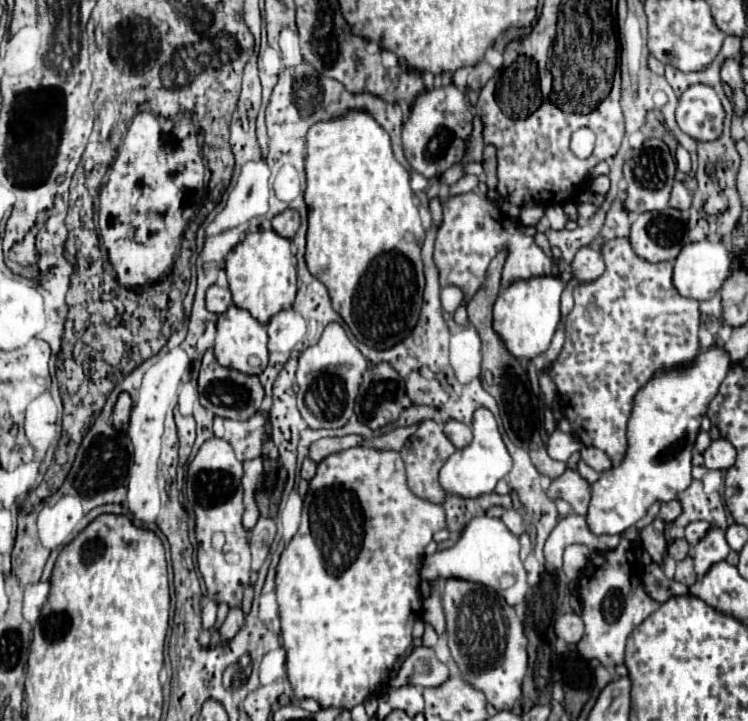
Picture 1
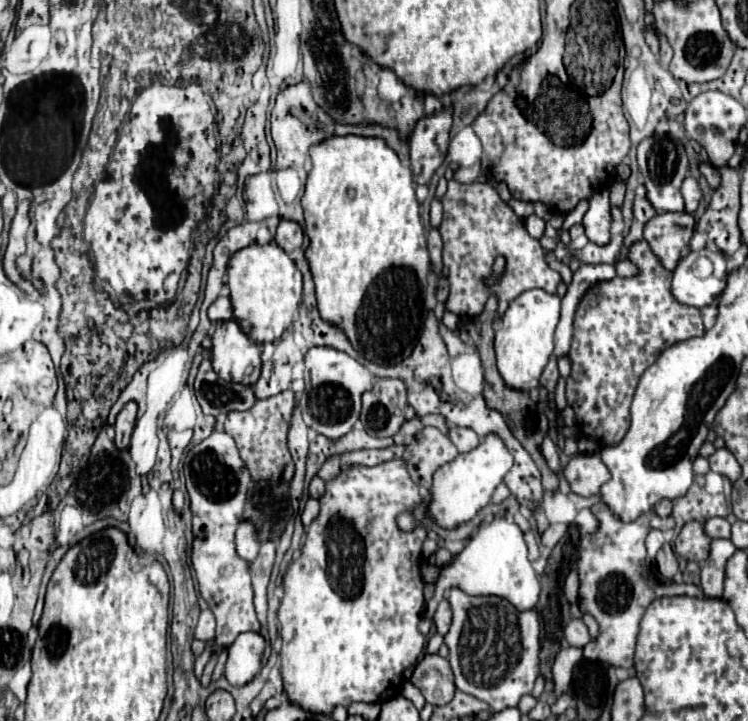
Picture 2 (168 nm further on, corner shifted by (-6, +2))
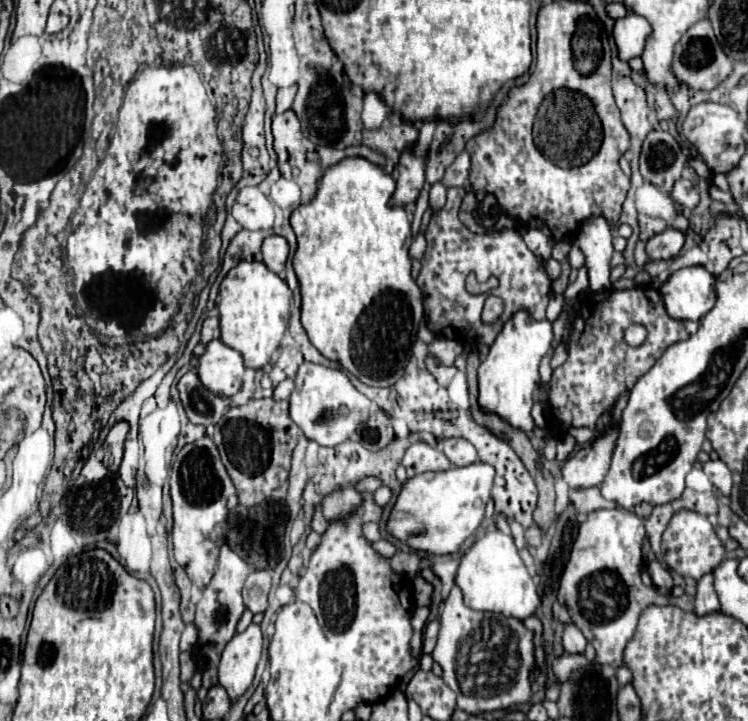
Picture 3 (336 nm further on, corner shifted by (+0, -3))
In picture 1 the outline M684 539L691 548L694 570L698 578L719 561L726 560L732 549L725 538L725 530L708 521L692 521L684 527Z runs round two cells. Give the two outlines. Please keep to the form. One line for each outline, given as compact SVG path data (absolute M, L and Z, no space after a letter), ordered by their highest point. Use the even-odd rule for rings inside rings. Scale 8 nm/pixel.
M692 521L684 527L684 539L691 549L706 535L709 527L710 524L708 521Z
M710 524L706 535L691 549L694 570L698 578L703 577L715 563L726 560L730 551L732 549L725 538L725 530Z

